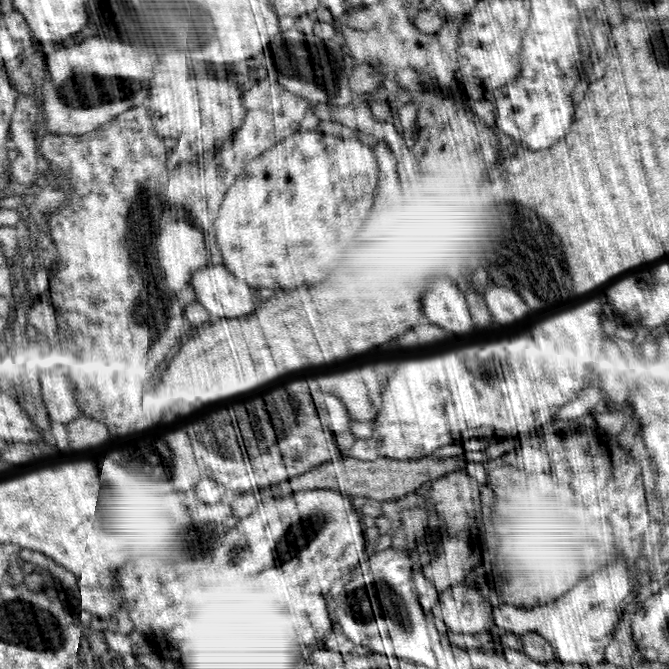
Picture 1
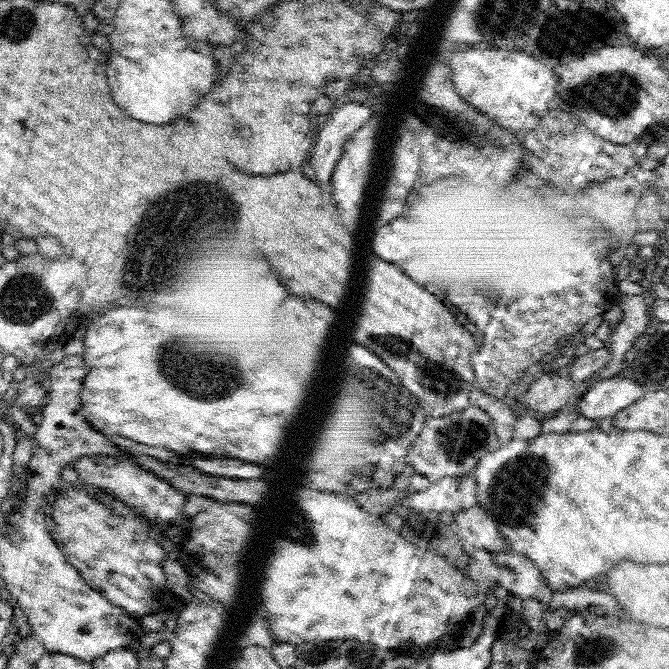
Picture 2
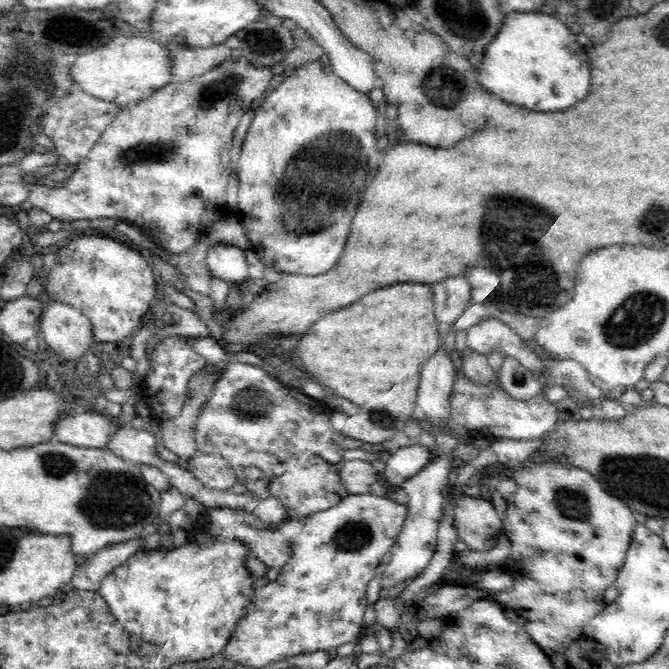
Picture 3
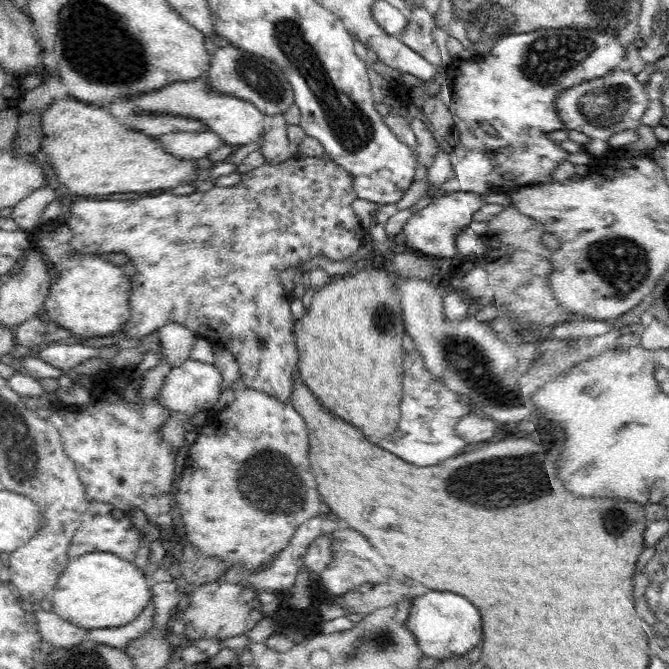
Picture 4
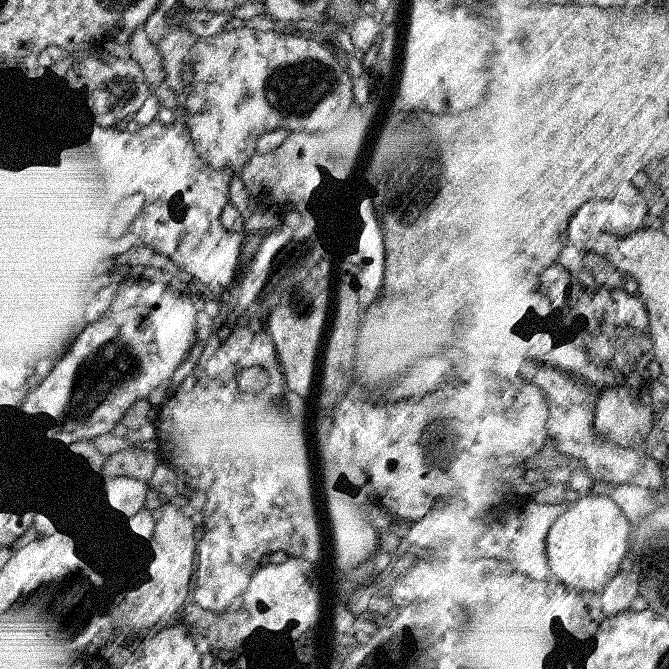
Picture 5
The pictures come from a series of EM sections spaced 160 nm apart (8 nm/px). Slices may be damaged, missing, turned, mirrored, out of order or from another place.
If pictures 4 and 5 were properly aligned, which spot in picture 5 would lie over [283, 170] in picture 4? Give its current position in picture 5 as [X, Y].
[176, 451]

